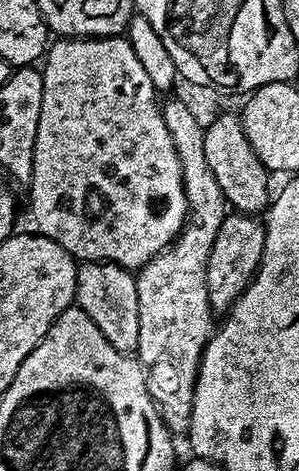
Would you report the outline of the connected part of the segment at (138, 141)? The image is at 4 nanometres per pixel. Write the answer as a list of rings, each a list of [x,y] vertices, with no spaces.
[[[127,36],[119,37],[73,37],[56,39],[47,46],[46,56],[42,61],[44,90],[42,91],[42,111],[38,119],[38,135],[34,139],[34,167],[32,168],[32,217],[36,220],[35,228],[54,243],[71,253],[81,262],[113,261],[124,269],[140,270],[154,255],[158,255],[165,247],[171,245],[188,220],[188,200],[182,179],[182,163],[178,159],[178,151],[174,147],[172,132],[166,127],[166,119],[161,102],[156,102],[158,91],[150,83],[150,75],[146,75],[142,63],[138,63],[138,55],[134,55],[134,47],[130,47]]]

